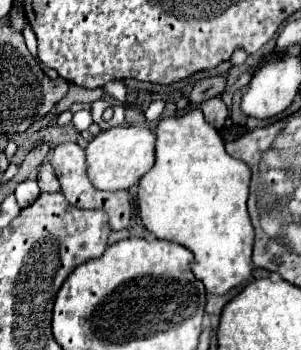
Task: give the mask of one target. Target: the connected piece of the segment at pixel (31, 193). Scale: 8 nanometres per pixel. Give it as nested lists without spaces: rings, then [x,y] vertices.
[[[24,181],[24,183],[20,183],[18,187],[16,187],[16,201],[18,201],[18,205],[24,209],[24,207],[28,207],[28,205],[32,205],[34,201],[36,201],[36,197],[40,195],[40,189],[38,189],[38,183],[36,181]]]

